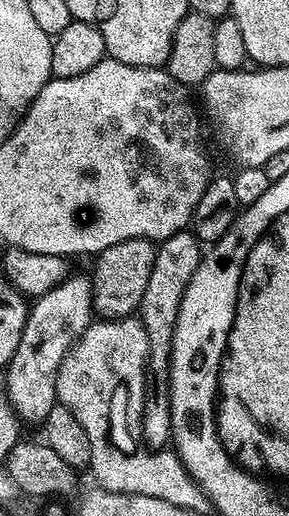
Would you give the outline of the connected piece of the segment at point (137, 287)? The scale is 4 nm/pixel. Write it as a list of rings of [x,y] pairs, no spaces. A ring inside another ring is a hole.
[[[151,239],[119,241],[119,245],[111,245],[96,255],[97,264],[91,270],[93,309],[101,319],[128,319],[140,308],[156,256],[157,247]]]

